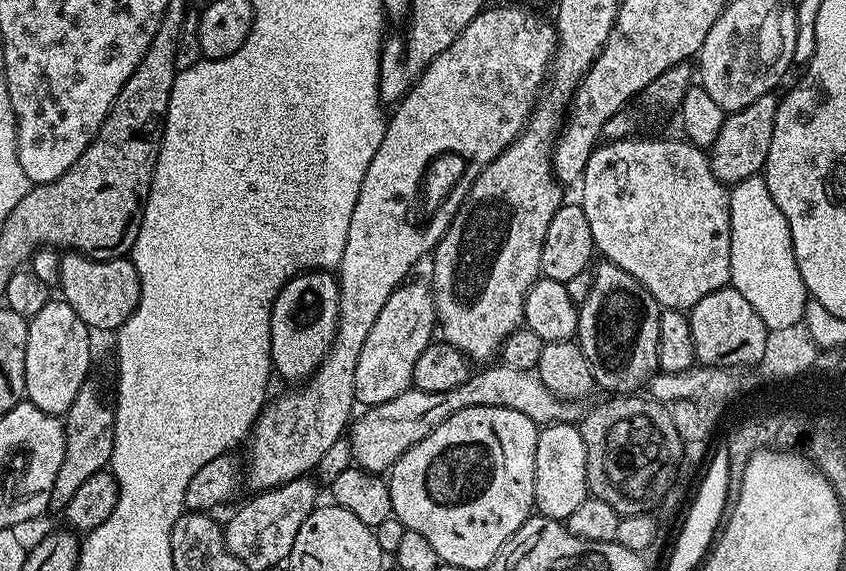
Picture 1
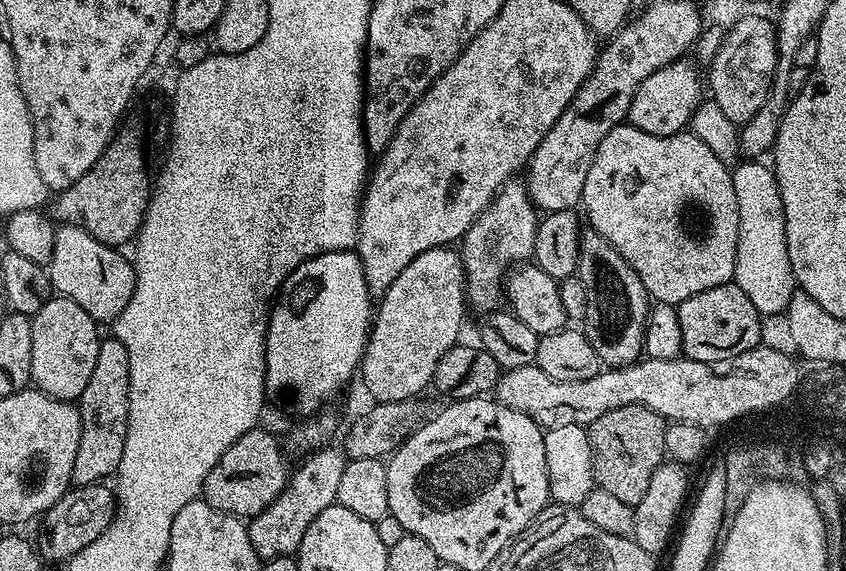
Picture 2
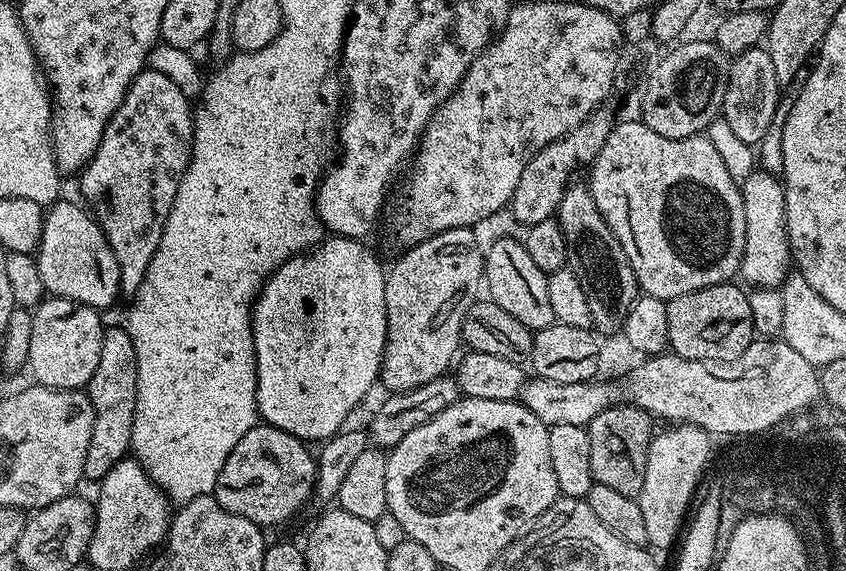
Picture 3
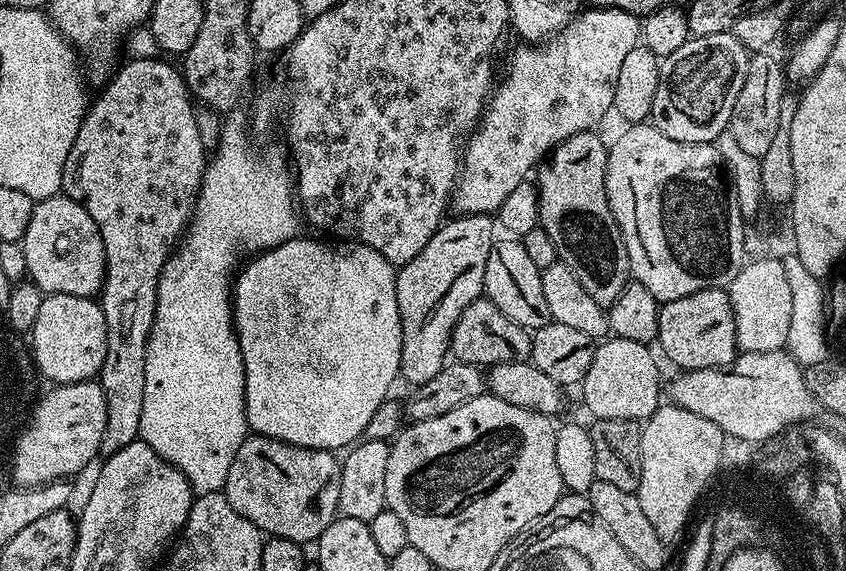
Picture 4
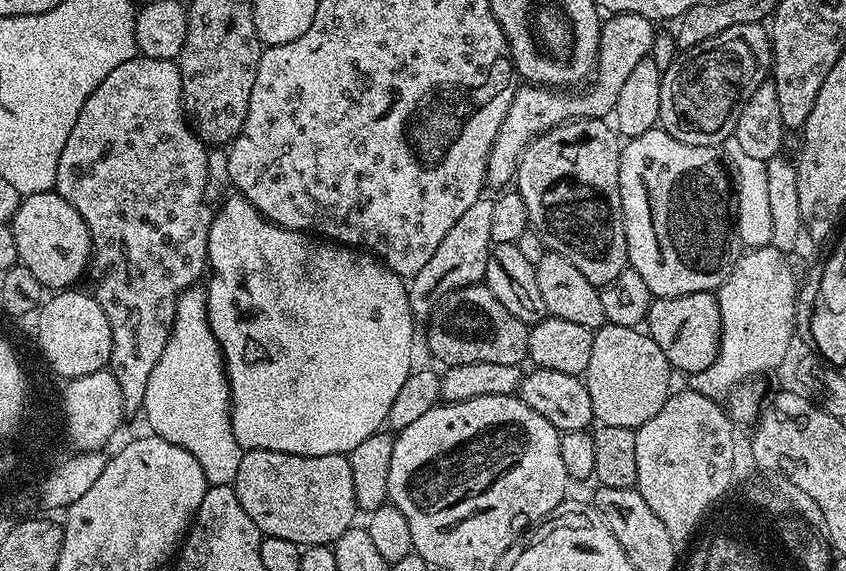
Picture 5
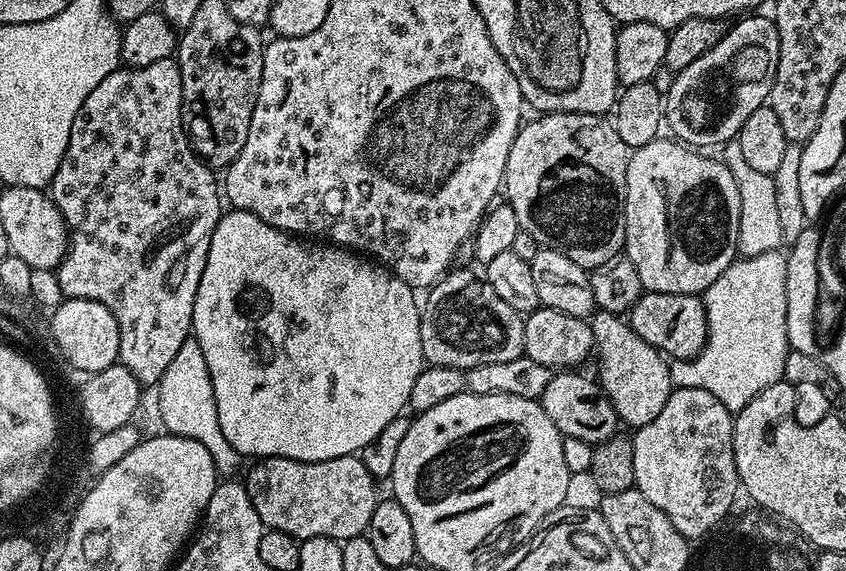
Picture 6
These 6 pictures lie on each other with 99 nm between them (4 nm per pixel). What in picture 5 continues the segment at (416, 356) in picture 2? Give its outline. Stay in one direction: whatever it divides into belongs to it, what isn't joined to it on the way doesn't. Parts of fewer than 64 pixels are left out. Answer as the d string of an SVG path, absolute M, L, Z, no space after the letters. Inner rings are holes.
M484 196L476 200L473 206L470 206L465 214L462 214L462 217L457 220L454 227L450 229L450 234L446 234L446 238L442 238L442 243L438 245L438 250L434 250L430 262L426 262L426 266L422 266L422 270L418 270L418 274L410 277L408 301L413 317L431 317L432 313L436 311L436 307L451 292L483 281L486 262L489 260L493 245L490 238L493 215L493 199Z

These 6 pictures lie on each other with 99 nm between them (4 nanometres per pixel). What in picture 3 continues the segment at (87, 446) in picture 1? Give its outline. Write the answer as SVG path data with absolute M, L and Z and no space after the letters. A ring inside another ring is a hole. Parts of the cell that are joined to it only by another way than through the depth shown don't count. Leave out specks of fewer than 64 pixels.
M122 326L105 327L102 355L98 366L86 386L94 406L94 434L90 434L90 447L86 449L84 480L99 482L122 459L129 455L134 430L134 406L138 394L138 358L134 358L134 342Z

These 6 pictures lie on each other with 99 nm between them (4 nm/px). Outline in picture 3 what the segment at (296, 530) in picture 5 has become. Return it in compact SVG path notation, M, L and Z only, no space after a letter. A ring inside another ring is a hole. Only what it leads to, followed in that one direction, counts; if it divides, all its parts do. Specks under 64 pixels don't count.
M258 422L246 434L242 434L238 446L230 450L226 466L218 474L214 493L218 506L250 518L261 529L269 530L275 524L292 520L304 508L308 499L313 499L316 487L316 466L318 463L305 441L265 422Z

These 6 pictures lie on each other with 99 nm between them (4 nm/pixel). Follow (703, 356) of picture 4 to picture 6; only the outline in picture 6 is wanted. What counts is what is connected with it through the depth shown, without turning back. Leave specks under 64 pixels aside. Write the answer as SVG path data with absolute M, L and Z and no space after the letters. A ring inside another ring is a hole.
M645 291L626 321L644 342L673 361L694 359L707 345L707 310L699 295Z

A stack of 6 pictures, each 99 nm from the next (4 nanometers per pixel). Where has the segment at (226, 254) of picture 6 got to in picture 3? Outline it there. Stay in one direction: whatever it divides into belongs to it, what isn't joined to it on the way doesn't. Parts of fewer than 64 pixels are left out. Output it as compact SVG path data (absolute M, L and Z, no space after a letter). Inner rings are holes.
M333 235L311 250L291 256L265 280L252 305L257 413L265 423L305 442L322 442L336 435L348 412L380 375L388 329L386 268L366 245L364 240Z

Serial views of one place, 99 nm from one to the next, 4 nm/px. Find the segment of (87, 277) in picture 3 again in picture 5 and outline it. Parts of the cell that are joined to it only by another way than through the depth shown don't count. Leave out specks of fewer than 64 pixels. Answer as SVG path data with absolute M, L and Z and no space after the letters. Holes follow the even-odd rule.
M54 190L25 196L21 199L16 213L12 215L10 223L14 230L14 242L18 246L19 263L24 264L26 270L33 272L34 278L38 278L38 282L44 285L45 289L68 290L79 285L76 283L83 276L85 279L92 259L92 235L82 214L78 214L78 210L74 210L74 206L66 202L66 198L62 198Z

